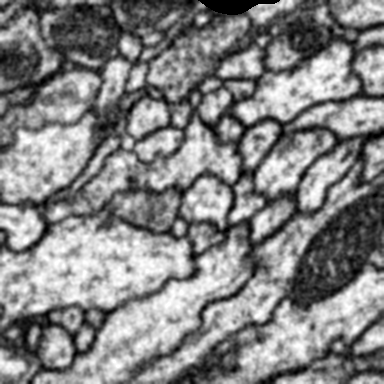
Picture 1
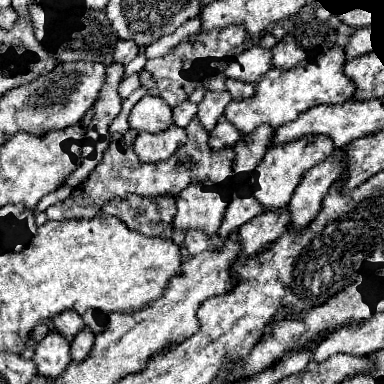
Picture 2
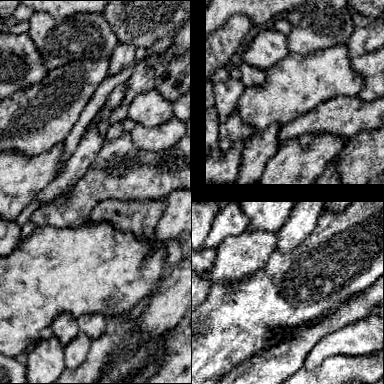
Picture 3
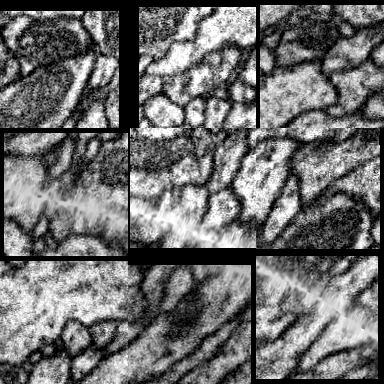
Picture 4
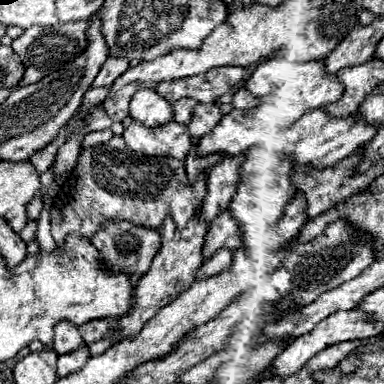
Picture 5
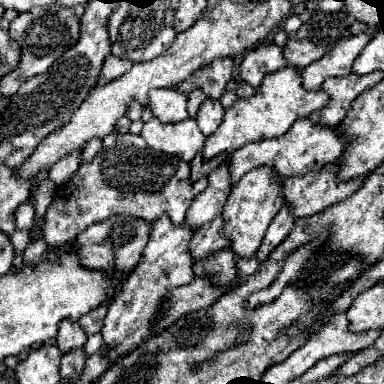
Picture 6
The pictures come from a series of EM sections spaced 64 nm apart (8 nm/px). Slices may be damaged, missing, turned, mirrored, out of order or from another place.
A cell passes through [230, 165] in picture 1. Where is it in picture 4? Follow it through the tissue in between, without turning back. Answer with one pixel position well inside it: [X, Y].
[123, 174]

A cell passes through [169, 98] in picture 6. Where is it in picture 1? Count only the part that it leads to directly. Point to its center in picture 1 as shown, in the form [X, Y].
[149, 115]

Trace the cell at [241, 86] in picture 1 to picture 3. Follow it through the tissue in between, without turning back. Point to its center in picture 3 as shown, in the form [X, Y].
[250, 77]

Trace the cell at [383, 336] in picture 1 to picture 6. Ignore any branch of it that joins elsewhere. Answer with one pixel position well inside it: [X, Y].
[337, 337]

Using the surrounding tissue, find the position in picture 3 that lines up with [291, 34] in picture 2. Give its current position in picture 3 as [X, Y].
[303, 22]

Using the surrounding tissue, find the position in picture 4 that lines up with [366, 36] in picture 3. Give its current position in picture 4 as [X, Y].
[349, 45]

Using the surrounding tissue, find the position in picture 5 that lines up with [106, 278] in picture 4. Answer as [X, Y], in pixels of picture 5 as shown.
[103, 280]

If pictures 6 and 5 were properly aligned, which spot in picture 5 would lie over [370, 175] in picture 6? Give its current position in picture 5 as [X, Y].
[370, 178]

